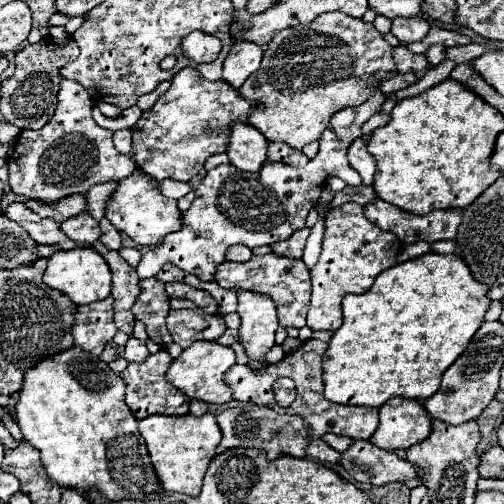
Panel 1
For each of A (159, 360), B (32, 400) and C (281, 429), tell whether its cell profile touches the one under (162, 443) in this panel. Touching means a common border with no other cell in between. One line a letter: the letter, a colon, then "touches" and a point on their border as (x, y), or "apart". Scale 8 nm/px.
A: touches (164, 415)
B: touches (149, 456)
C: touches (220, 433)

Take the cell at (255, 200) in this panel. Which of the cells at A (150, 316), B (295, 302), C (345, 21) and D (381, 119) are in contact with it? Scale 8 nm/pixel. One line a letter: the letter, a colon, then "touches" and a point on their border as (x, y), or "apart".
A: touches (148, 277)
B: touches (217, 269)
C: touches (342, 109)
D: touches (366, 121)

